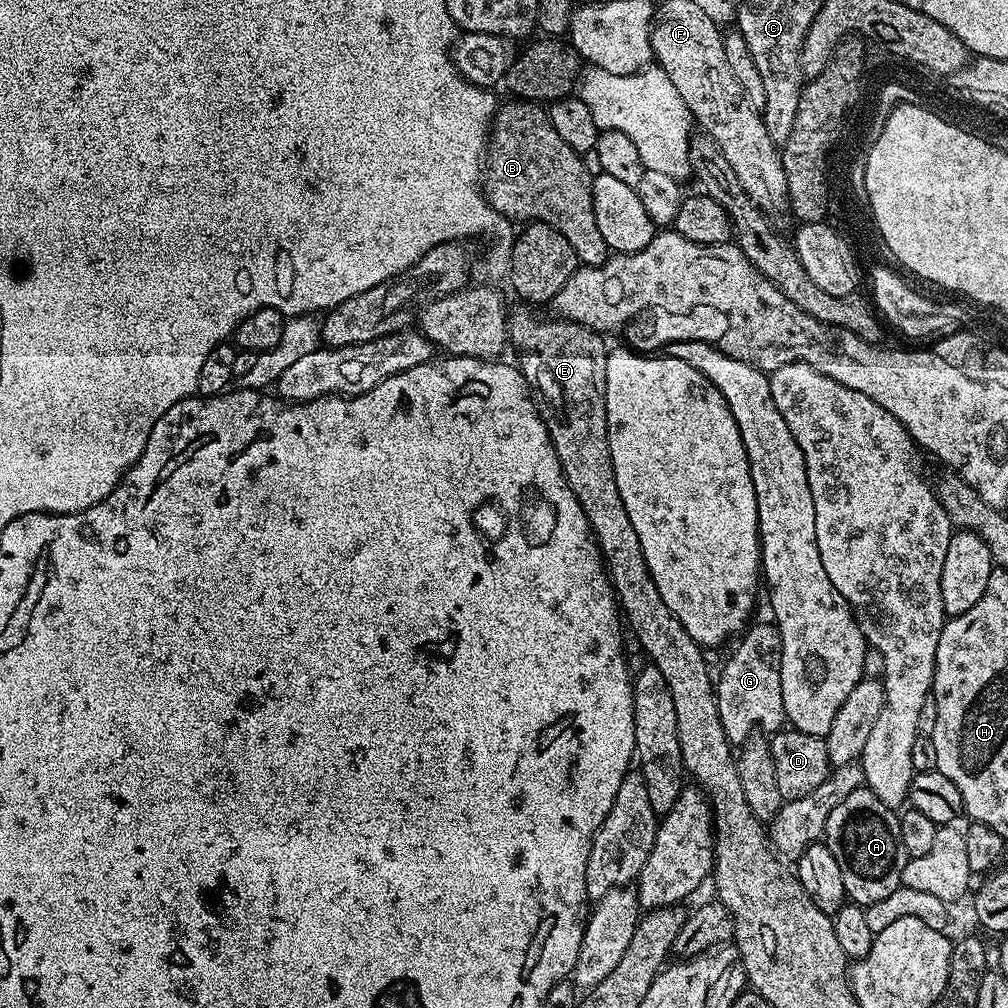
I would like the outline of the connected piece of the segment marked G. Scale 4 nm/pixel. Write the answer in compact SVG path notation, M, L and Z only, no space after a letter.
M753 623L739 637L740 645L724 664L714 684L718 718L729 744L743 746L750 737L761 732L771 734L785 727L782 706L782 642L775 623Z

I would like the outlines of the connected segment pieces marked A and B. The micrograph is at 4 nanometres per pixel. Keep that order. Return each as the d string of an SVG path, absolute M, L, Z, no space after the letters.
M867 786L846 794L846 798L830 810L822 840L838 861L838 870L842 870L842 886L846 886L846 897L851 903L867 906L882 902L882 898L901 888L902 870L906 870L910 857L906 846L902 846L899 815L878 802Z
M519 98L511 102L513 104L501 103L497 107L486 145L486 171L482 176L482 187L488 205L512 222L520 220L519 222L539 222L554 226L554 230L558 230L558 234L562 234L562 238L566 238L566 242L574 246L574 254L581 265L593 268L606 263L610 249L595 225L594 202L591 198L593 177L586 172L581 153L562 142L558 130L550 126L547 111L539 103Z

